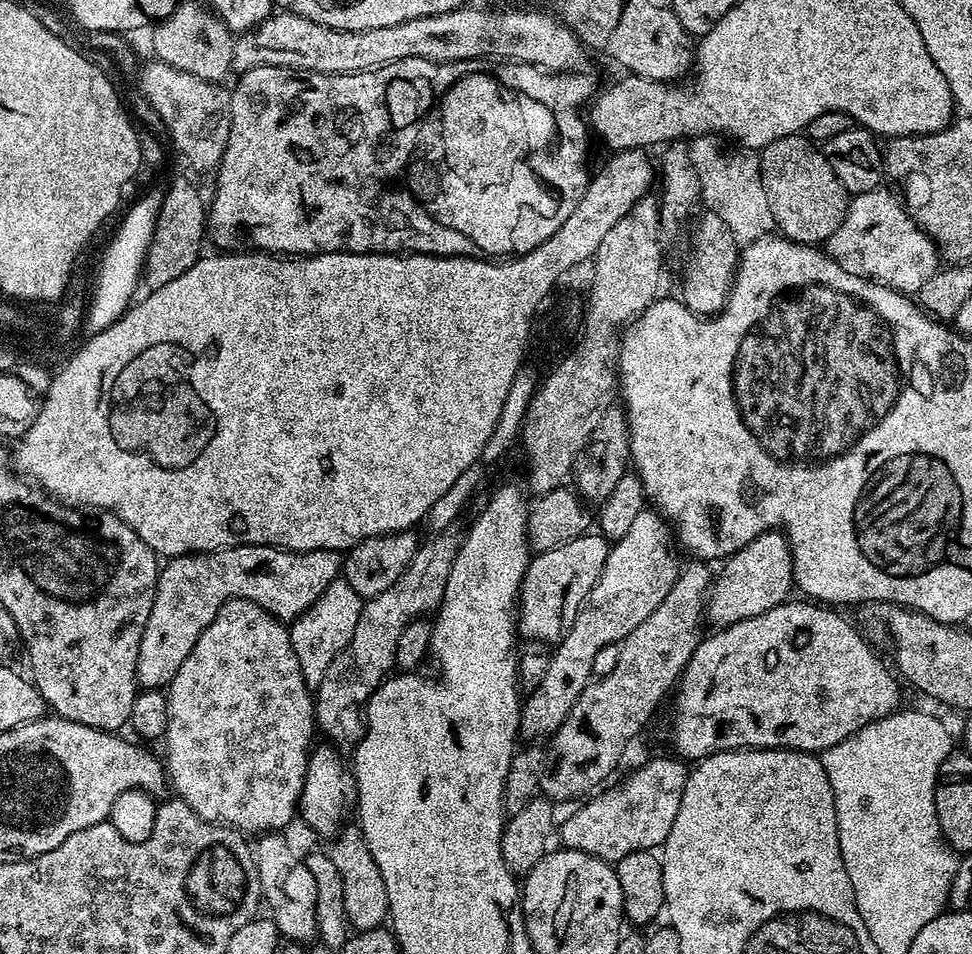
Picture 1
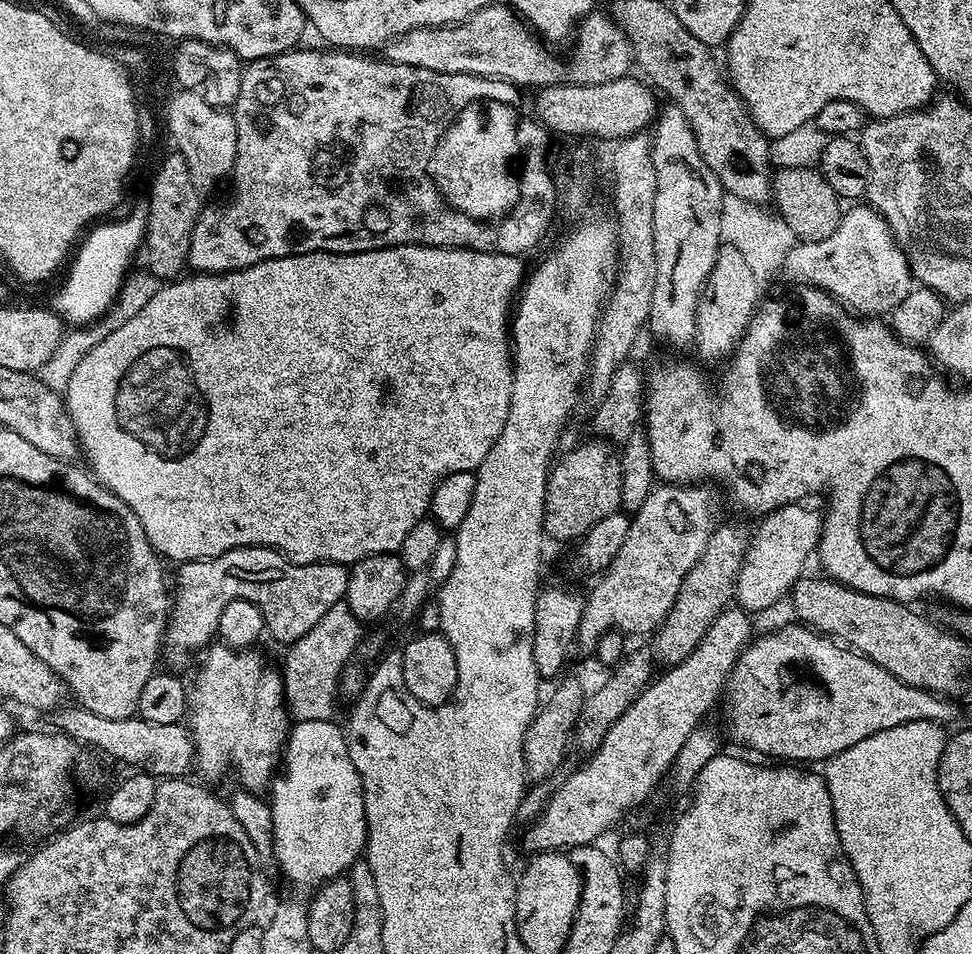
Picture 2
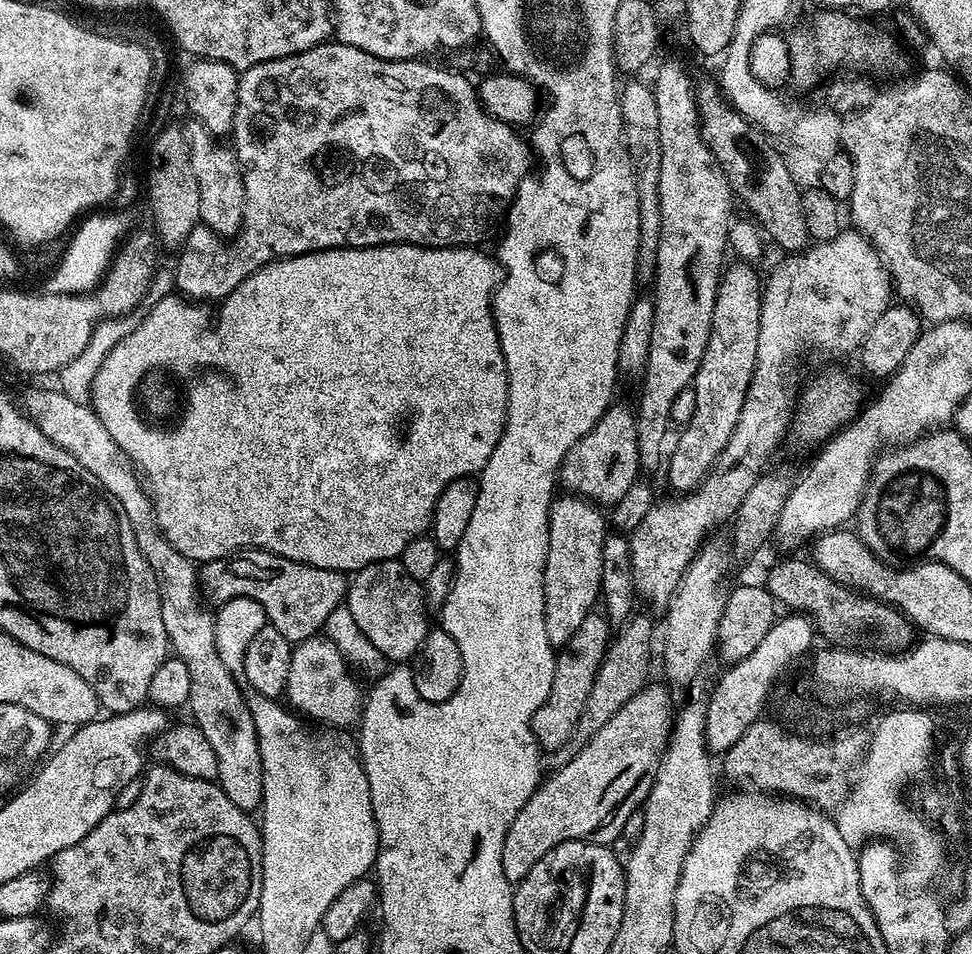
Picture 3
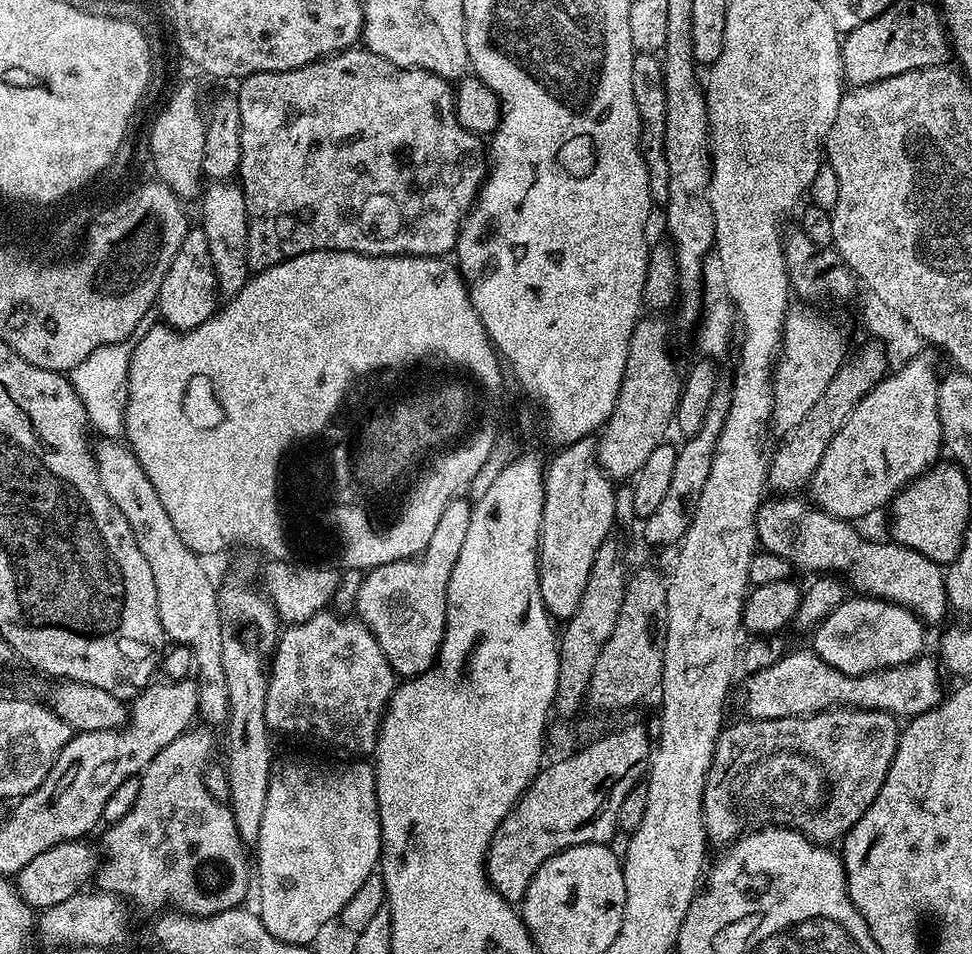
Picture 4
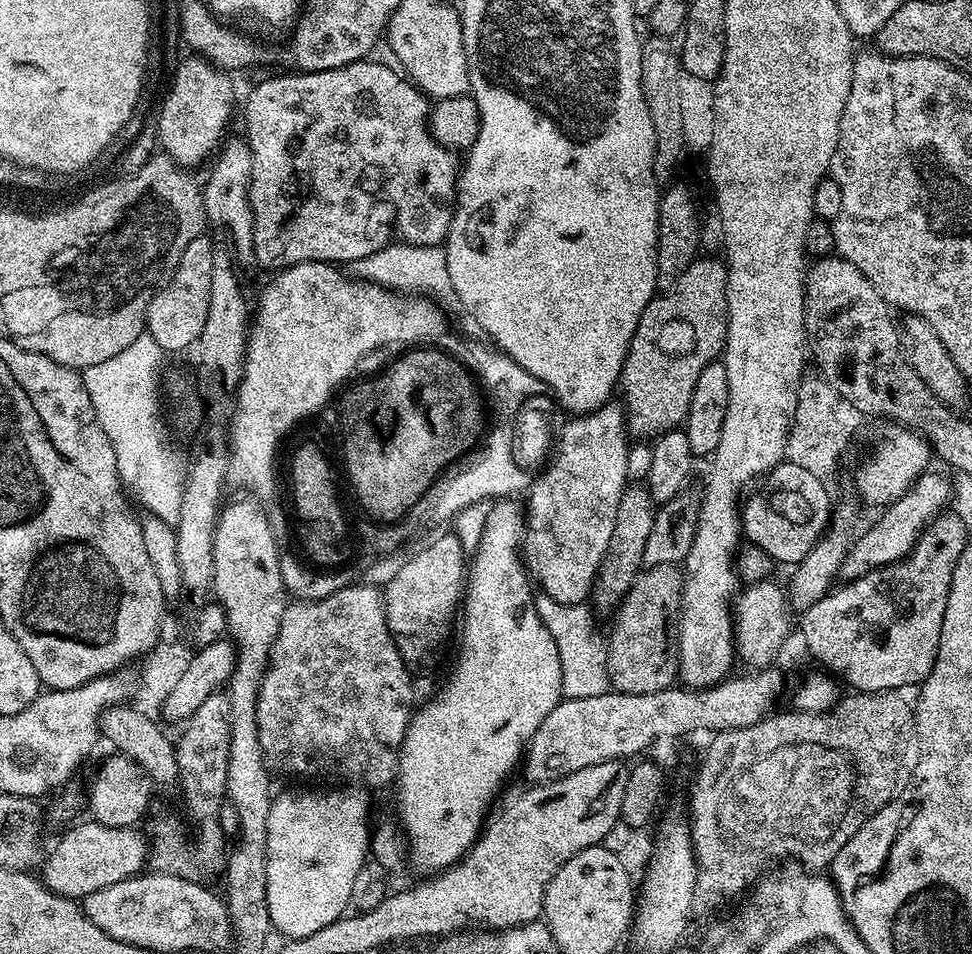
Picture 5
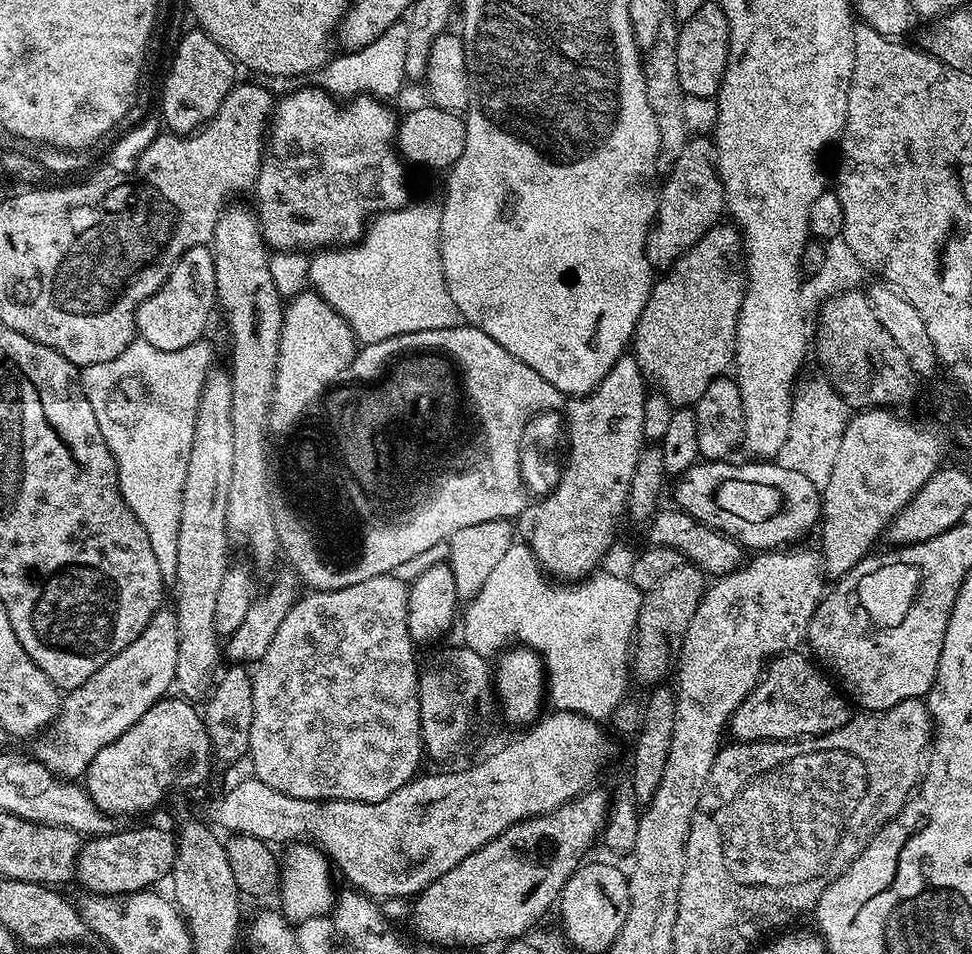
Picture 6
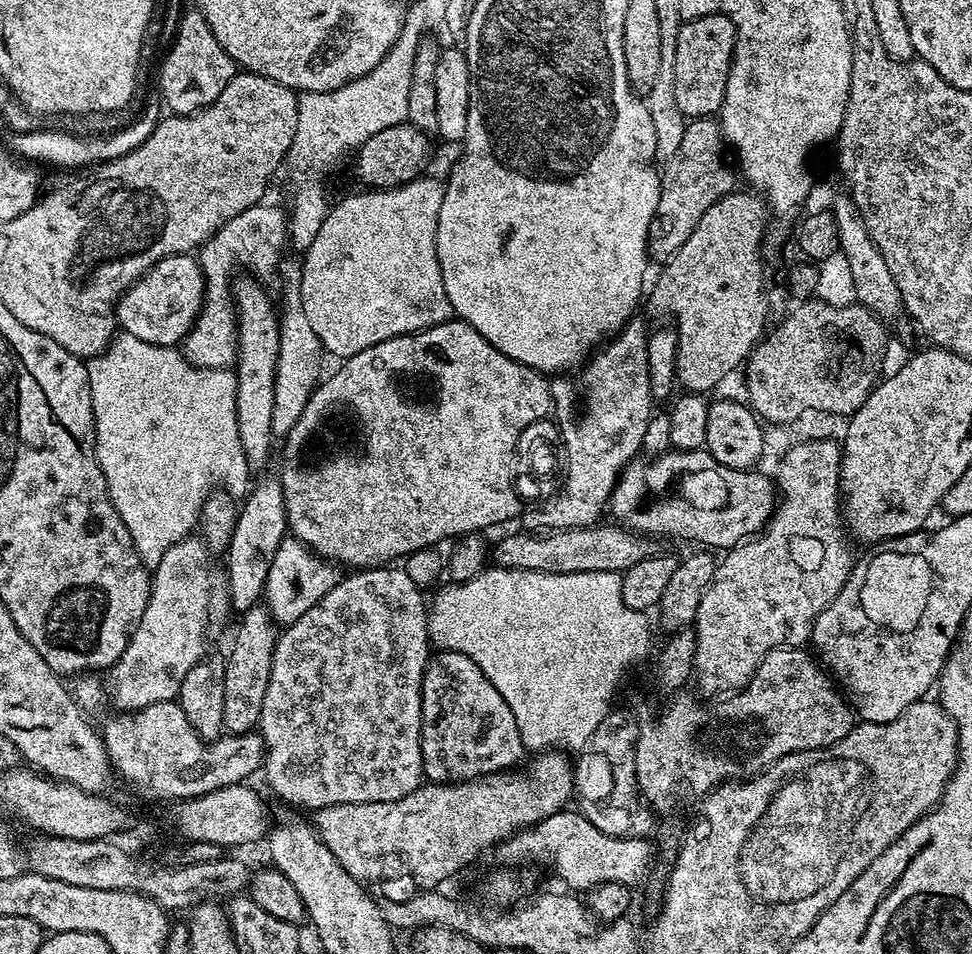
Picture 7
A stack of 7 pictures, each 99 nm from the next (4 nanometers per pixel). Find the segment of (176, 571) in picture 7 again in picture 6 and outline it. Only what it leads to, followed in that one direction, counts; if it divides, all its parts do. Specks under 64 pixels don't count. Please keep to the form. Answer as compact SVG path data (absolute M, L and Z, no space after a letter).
M164 606L152 615L146 630L142 630L142 634L134 638L134 642L130 642L126 650L114 654L114 658L110 658L110 662L106 662L102 670L90 674L90 678L86 678L82 686L71 689L61 699L60 711L57 712L55 720L52 721L46 734L35 741L37 742L36 752L34 751L35 760L65 780L75 781L83 777L88 771L90 762L94 762L94 754L98 754L102 746L110 746L114 738L126 734L126 730L130 730L130 726L134 726L134 722L138 722L138 718L142 718L142 714L146 714L150 706L154 706L169 695L168 687L170 689L173 687L177 666L178 622L175 611L171 607Z

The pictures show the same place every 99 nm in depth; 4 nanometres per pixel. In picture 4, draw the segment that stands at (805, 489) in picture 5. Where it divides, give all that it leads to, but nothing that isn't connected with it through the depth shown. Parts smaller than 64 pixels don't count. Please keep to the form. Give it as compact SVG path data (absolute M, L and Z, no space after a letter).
M780 494L775 498L776 500L771 500L771 498L765 499L761 503L760 508L756 512L756 539L758 541L759 547L765 552L773 552L778 554L778 558L786 558L786 562L790 562L793 569L800 570L800 568L805 568L806 571L812 572L811 574L845 574L848 572L847 579L850 581L852 579L852 584L860 592L865 592L868 596L877 596L880 600L889 600L889 605L899 606L901 609L907 610L920 617L921 621L925 625L931 626L931 624L936 624L944 615L949 615L950 605L948 603L948 591L944 585L946 579L946 572L941 565L937 564L935 560L926 558L918 550L913 548L907 548L901 544L895 542L887 542L888 544L879 544L876 540L867 540L862 533L856 529L857 525L855 523L849 522L847 520L839 520L837 516L832 516L829 512L824 512L821 508L813 506L807 499L799 500L800 496L796 494Z

